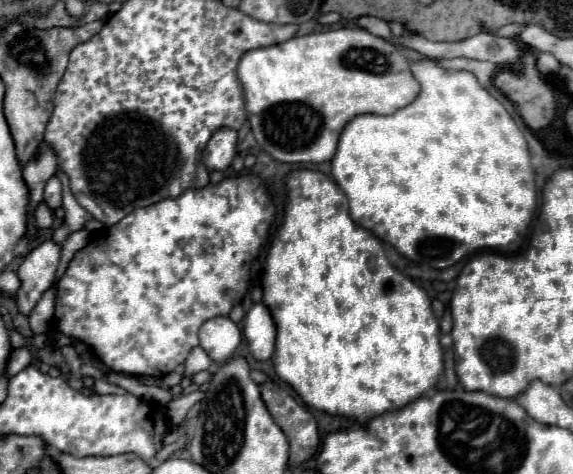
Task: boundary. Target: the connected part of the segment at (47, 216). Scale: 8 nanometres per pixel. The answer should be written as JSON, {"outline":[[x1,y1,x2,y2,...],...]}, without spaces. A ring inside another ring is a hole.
{"outline":[[41,203,35,211,35,221,37,221,39,229,49,229,53,223,53,211,45,203]]}

